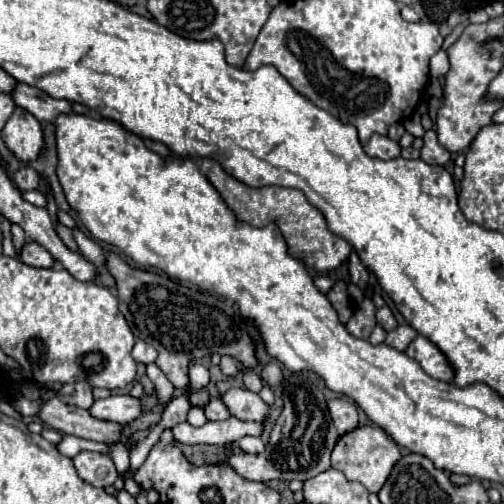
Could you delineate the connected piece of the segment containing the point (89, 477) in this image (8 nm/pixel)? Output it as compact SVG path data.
M81 452L73 458L73 464L75 464L79 478L91 486L107 488L117 478L113 460L109 456L97 454L97 452Z

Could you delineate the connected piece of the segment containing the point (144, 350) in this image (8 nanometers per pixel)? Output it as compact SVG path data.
M137 340L135 346L133 346L133 358L135 358L137 362L141 362L141 364L151 364L151 362L155 362L157 352L155 352L155 348L151 348L149 344L145 344L143 340Z

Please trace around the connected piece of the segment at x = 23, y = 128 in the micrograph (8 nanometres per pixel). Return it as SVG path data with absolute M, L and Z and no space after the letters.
M19 106L5 124L1 138L5 140L9 150L23 162L33 162L43 146L43 130L39 120Z

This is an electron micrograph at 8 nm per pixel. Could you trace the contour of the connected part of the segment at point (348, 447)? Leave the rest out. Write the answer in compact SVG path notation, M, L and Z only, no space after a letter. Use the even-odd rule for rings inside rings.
M357 426L355 430L343 434L333 452L331 452L331 466L341 470L347 480L361 482L369 492L379 492L385 484L387 476L391 474L395 462L401 458L401 448L387 436L387 432L379 426Z

